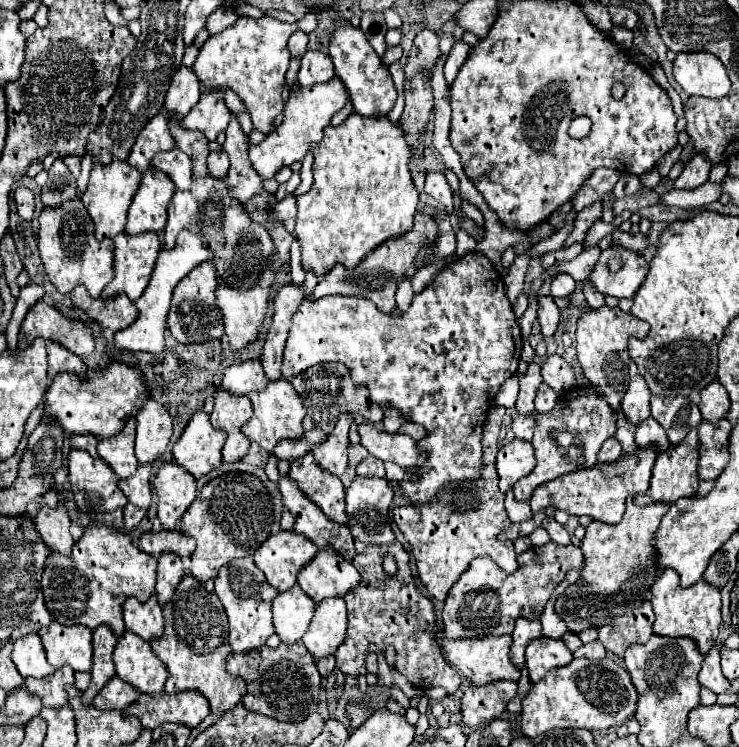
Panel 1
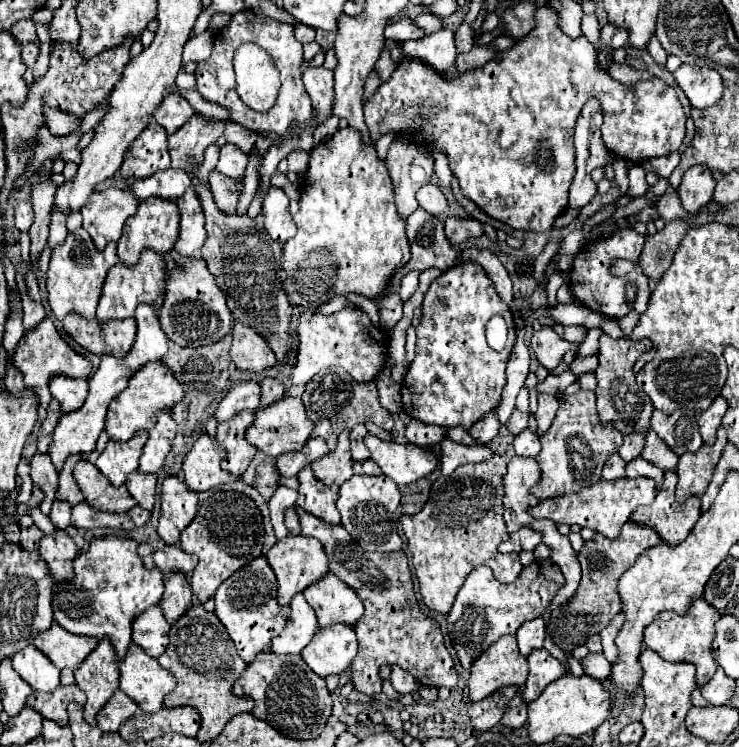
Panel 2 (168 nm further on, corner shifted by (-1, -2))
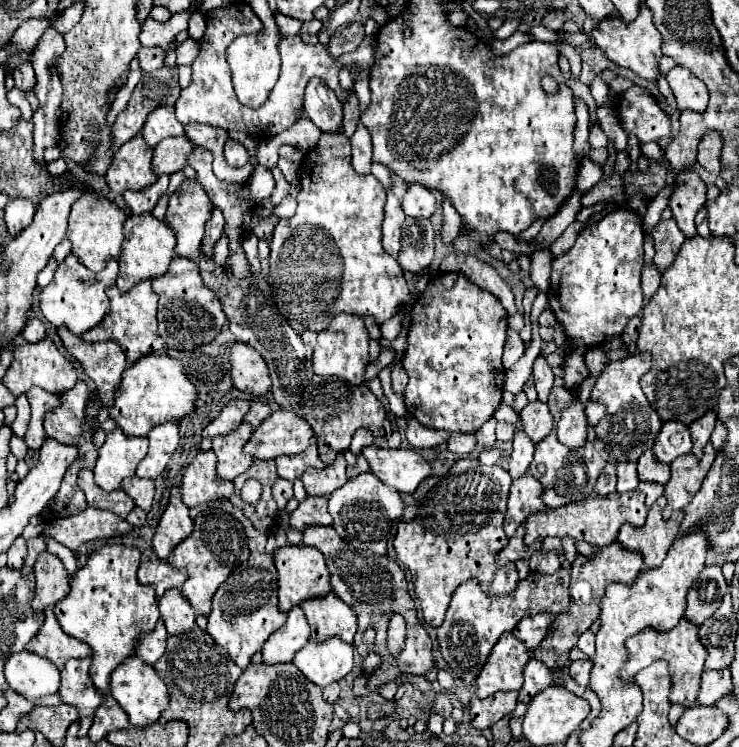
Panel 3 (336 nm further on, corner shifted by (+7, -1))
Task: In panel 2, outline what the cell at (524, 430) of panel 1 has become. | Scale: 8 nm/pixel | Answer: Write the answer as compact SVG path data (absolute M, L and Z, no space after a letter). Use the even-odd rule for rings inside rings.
M528 428L522 430L516 438L514 438L514 448L516 448L516 456L526 456L526 458L536 458L540 452L540 440L534 432L530 432Z

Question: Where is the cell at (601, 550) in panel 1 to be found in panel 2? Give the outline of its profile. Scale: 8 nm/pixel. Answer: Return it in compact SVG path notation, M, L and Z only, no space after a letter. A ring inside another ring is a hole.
M626 522L616 540L610 540L602 534L594 534L592 540L584 542L582 550L578 552L578 562L582 566L580 586L568 604L562 604L552 610L550 620L546 622L546 632L560 650L572 652L576 646L584 644L590 636L598 634L606 624L610 624L610 620L622 610L622 602L616 592L620 576L634 566L634 562L644 550L658 542L660 536L652 528L644 528L634 522Z

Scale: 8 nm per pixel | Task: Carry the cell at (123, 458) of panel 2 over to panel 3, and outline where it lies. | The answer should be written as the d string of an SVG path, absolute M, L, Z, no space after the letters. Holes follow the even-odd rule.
M118 427L106 435L104 445L98 451L94 479L104 491L114 491L120 481L134 475L136 465L148 451L146 437L126 437Z

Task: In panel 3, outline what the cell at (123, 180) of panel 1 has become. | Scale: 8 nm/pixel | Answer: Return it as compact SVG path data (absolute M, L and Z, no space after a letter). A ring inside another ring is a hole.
M86 191L74 205L68 217L68 239L72 241L72 253L78 255L78 259L82 259L82 263L98 273L106 267L106 261L110 257L118 257L120 249L122 249L122 223L126 219L126 211L122 207L118 207L114 201L110 201L106 195L98 193L98 191Z

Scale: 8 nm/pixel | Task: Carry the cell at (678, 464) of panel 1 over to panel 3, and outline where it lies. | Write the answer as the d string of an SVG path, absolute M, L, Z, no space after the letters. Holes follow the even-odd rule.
M660 497L650 509L646 523L642 527L630 527L630 523L624 523L618 535L618 541L634 551L640 551L644 555L644 567L658 567L674 539L678 537L680 521L684 517L682 511L676 511L670 519L662 517L662 509L666 505L666 499Z

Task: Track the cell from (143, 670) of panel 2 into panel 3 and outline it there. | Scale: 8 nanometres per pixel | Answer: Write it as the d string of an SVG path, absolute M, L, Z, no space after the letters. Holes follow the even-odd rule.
M130 655L126 661L122 661L114 669L112 679L110 679L110 693L120 703L120 707L128 713L130 723L134 727L146 727L146 725L158 721L160 713L166 709L166 703L168 703L166 683L158 677L158 673L154 671L154 667L146 665L136 655Z

